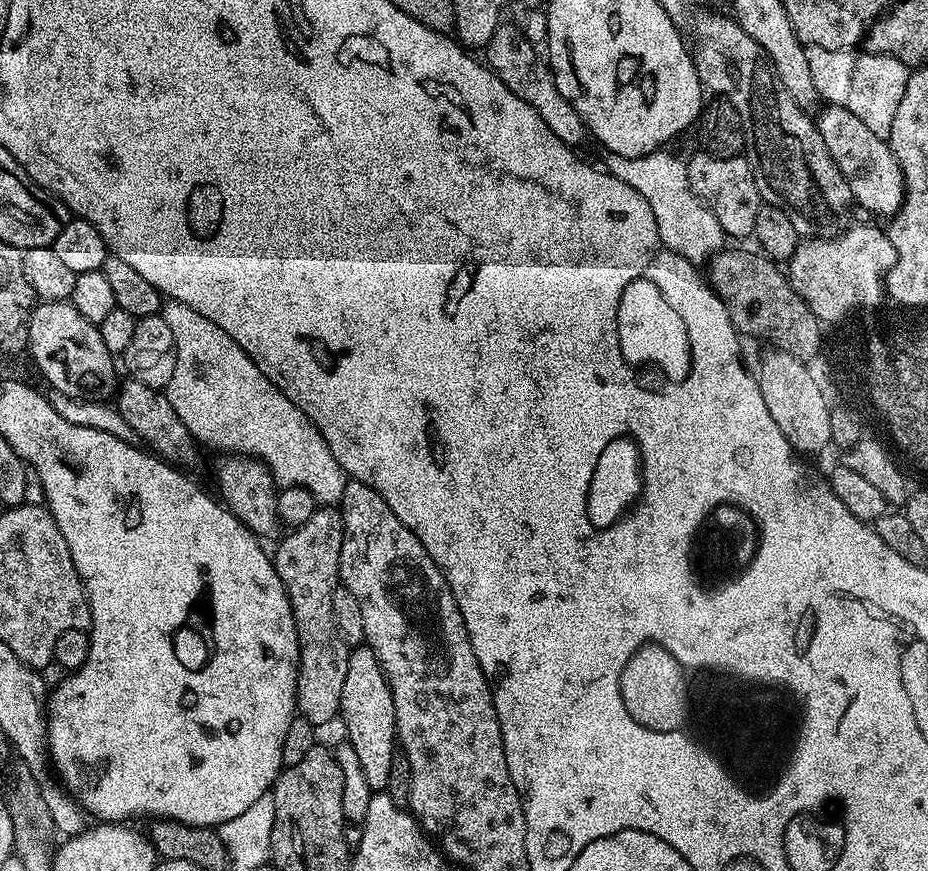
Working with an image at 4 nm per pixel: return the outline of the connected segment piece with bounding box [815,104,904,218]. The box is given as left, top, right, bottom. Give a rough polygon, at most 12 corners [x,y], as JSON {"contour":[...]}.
{"contour":[[842,106],[816,128],[853,201],[895,216],[904,175],[887,139]]}

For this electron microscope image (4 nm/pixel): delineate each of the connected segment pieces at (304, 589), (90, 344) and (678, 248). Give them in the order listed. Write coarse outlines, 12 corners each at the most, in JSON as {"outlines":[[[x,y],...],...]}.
{"outlines":[[[344,513],[275,545],[300,643],[296,707],[340,716],[350,645],[334,622]],[[71,302],[37,303],[27,351],[52,392],[111,397],[117,361]],[[668,150],[603,167],[650,202],[671,252],[700,266],[726,237]]]}

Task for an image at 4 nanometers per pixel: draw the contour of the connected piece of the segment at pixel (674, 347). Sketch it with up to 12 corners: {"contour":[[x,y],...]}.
{"contour":[[648,279],[623,288],[616,315],[629,365],[680,383],[692,364],[682,316]]}

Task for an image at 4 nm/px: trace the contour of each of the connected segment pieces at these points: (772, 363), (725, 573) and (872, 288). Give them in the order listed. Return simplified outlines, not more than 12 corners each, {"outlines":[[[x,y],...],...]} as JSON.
{"outlines":[[[781,348],[758,360],[760,400],[797,453],[832,444],[825,389]],[[716,500],[688,536],[704,596],[736,584],[764,548],[740,500]],[[883,227],[805,239],[787,261],[817,318],[872,310],[896,261]]]}

